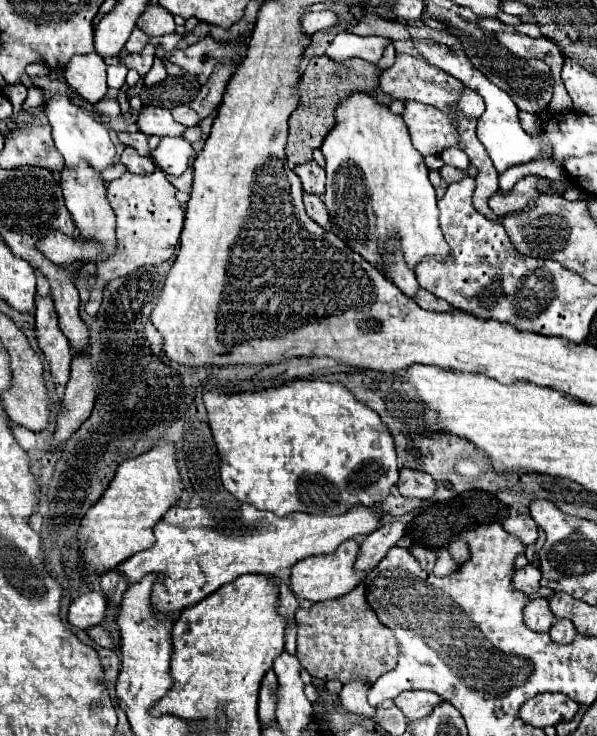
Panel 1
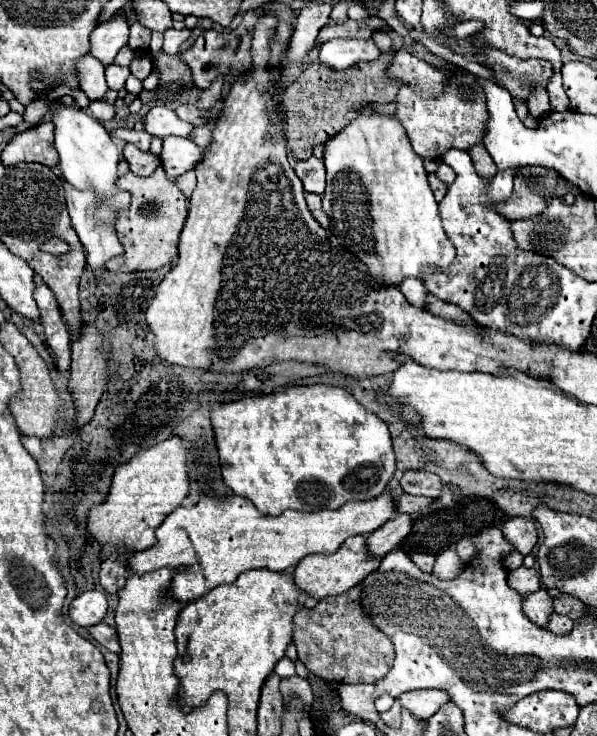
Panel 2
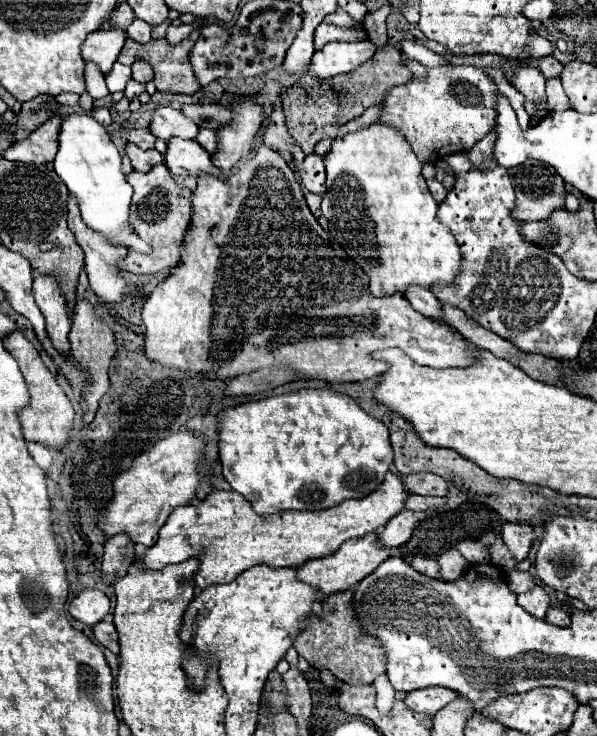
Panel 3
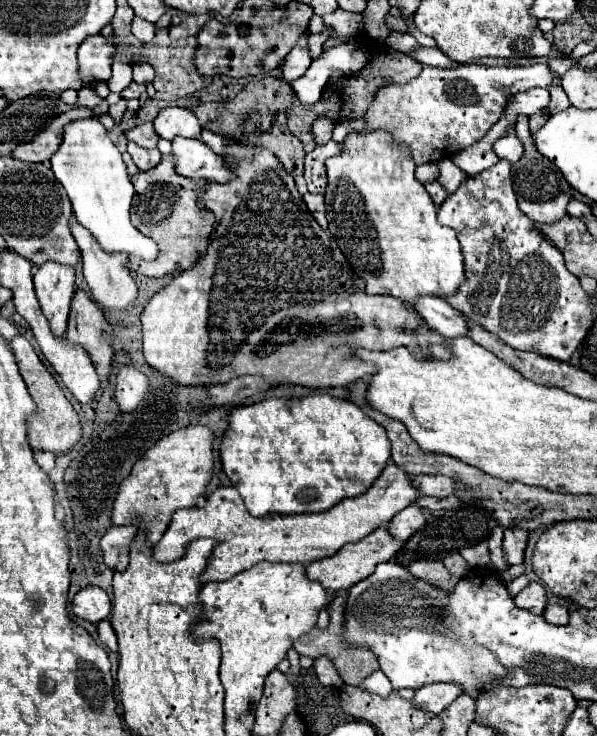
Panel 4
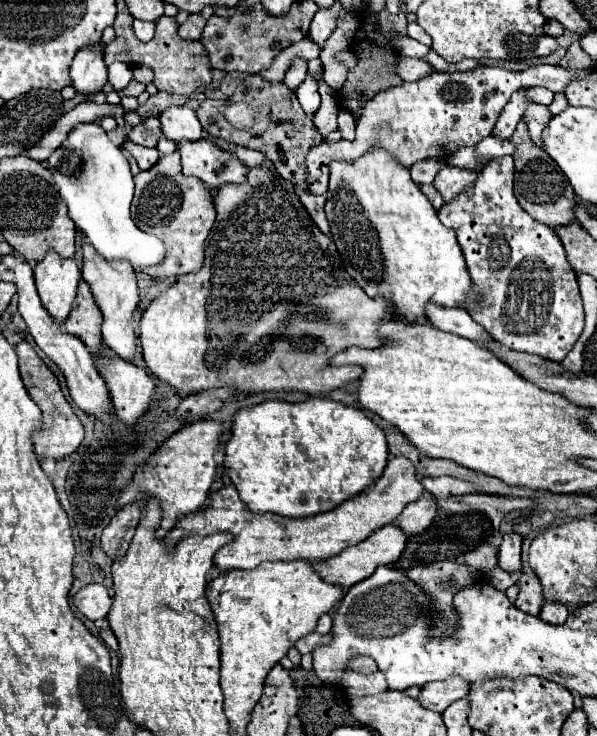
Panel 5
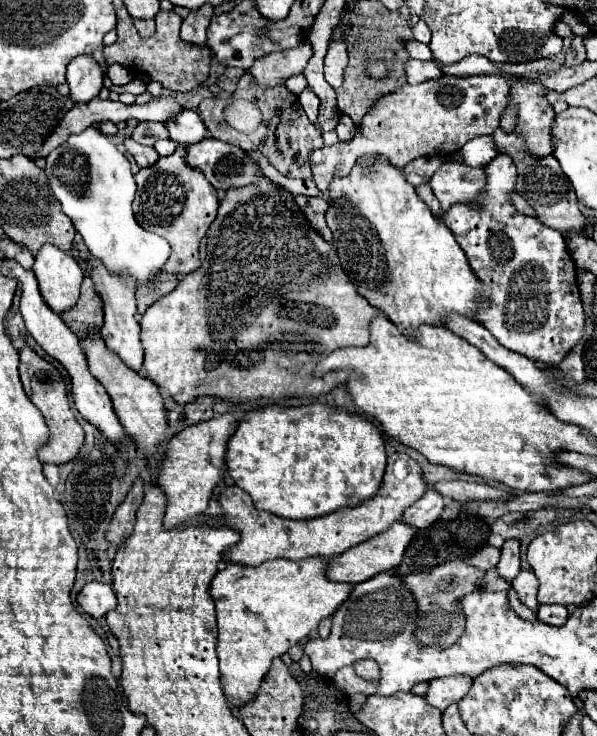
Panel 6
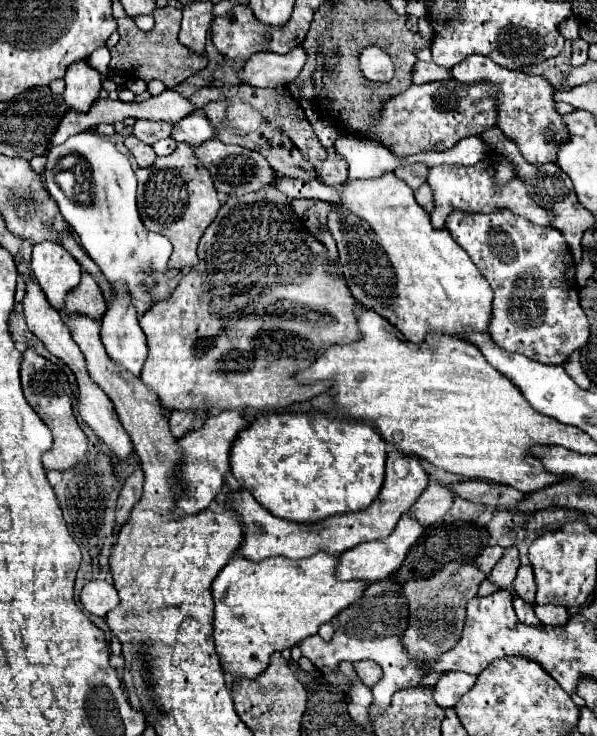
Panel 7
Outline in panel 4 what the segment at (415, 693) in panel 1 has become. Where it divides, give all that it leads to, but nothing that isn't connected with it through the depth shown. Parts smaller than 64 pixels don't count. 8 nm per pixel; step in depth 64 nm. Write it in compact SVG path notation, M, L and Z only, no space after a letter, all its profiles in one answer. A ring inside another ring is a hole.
M434 682L434 684L428 684L424 688L418 688L414 698L412 698L412 704L416 704L416 708L422 708L426 712L440 714L460 694L464 694L464 688L460 684Z

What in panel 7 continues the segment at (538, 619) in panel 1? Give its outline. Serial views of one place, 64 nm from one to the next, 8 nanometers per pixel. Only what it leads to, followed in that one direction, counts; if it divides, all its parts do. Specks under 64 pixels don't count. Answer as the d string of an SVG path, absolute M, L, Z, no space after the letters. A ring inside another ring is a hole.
M520 566L518 568L518 576L514 580L514 592L516 596L520 596L524 602L534 604L534 592L536 592L536 584L534 584L534 572L532 566Z

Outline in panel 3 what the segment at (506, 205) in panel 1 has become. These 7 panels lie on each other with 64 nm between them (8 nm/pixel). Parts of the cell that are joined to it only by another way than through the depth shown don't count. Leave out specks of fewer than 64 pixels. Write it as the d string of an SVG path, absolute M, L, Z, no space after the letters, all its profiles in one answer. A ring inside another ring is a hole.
M526 160L512 168L510 176L516 190L514 216L518 220L546 220L554 210L564 208L564 180L552 166L538 160Z

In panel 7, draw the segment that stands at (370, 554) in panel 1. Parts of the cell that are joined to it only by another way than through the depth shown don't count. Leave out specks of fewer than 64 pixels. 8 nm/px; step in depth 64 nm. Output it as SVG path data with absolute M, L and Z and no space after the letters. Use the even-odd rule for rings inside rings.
M430 482L428 488L422 492L422 496L416 500L416 504L408 512L422 524L430 526L436 520L440 520L452 508L452 504L454 504L452 488L448 484Z

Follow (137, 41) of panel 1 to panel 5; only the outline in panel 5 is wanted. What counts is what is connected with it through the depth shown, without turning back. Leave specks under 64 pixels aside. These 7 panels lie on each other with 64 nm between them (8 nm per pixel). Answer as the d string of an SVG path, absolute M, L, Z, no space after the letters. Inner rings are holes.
M134 20L134 32L136 36L142 40L142 42L148 42L152 40L154 36L154 22L144 22L144 20Z

